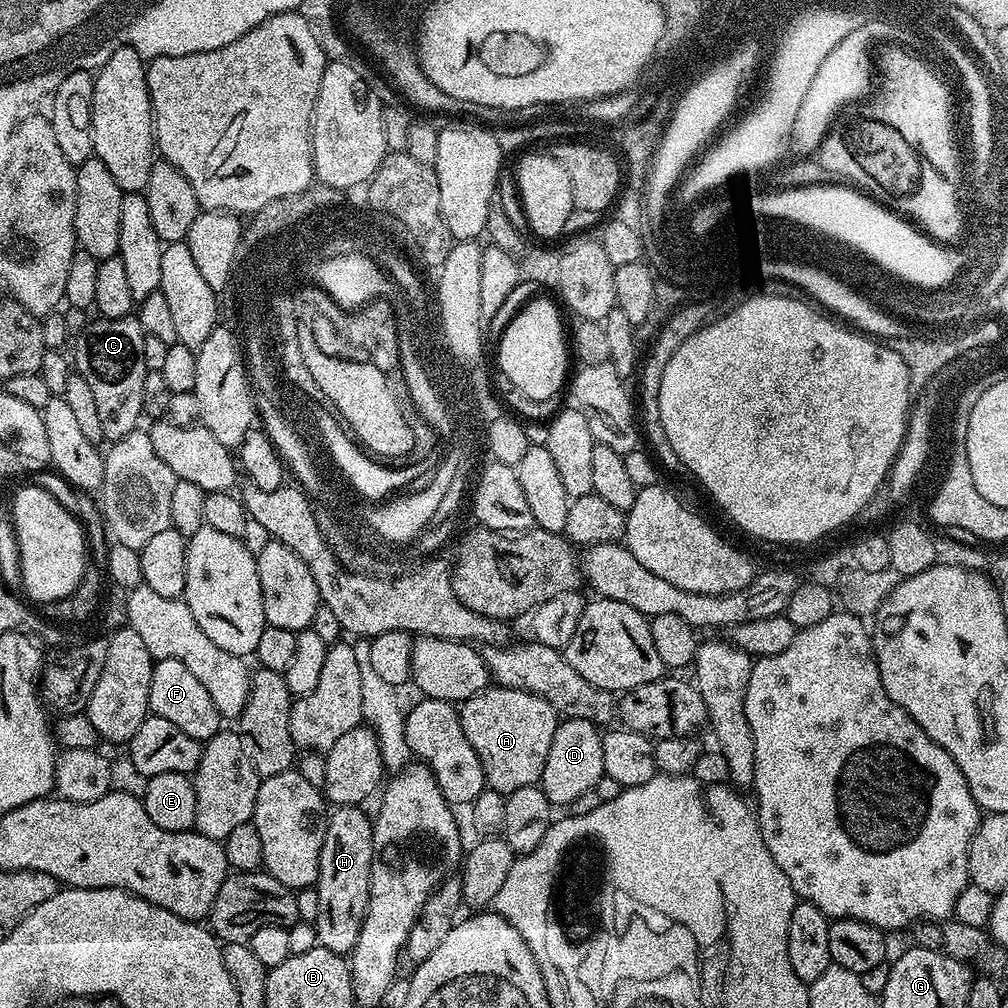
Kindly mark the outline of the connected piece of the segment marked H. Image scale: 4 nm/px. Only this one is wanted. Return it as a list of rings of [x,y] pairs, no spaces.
[[[339,805],[328,817],[326,838],[323,839],[322,853],[319,855],[319,878],[315,884],[318,894],[318,916],[315,922],[317,943],[340,955],[351,953],[356,945],[361,924],[369,904],[369,884],[373,864],[373,828],[371,817],[359,805]]]

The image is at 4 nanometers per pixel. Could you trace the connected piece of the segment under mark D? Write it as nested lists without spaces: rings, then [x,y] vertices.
[[[582,718],[561,719],[554,730],[554,738],[550,742],[550,754],[546,754],[546,766],[542,770],[538,785],[546,794],[546,798],[553,806],[560,804],[572,806],[583,801],[585,799],[583,796],[599,780],[604,779],[601,729]]]

